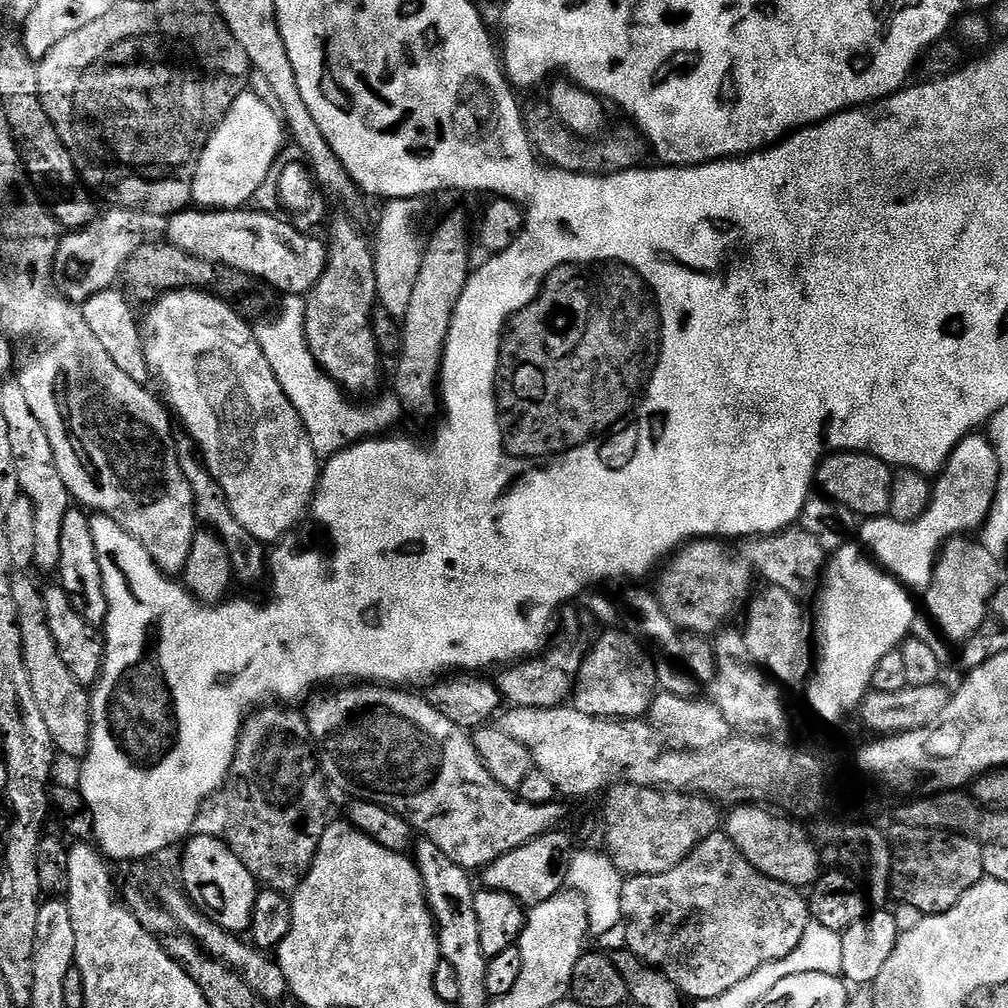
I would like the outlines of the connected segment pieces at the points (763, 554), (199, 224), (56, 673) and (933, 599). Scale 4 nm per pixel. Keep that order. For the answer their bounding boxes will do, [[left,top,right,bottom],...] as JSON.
[[750,526,830,602],[167,210,329,294],[16,584,92,759],[922,534,1005,646]]

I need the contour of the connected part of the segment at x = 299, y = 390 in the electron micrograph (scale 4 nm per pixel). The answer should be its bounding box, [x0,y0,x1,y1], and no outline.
[256,298,406,456]

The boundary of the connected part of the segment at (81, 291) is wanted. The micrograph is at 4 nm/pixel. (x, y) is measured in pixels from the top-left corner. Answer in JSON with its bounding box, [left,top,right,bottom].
[56,206,145,302]

